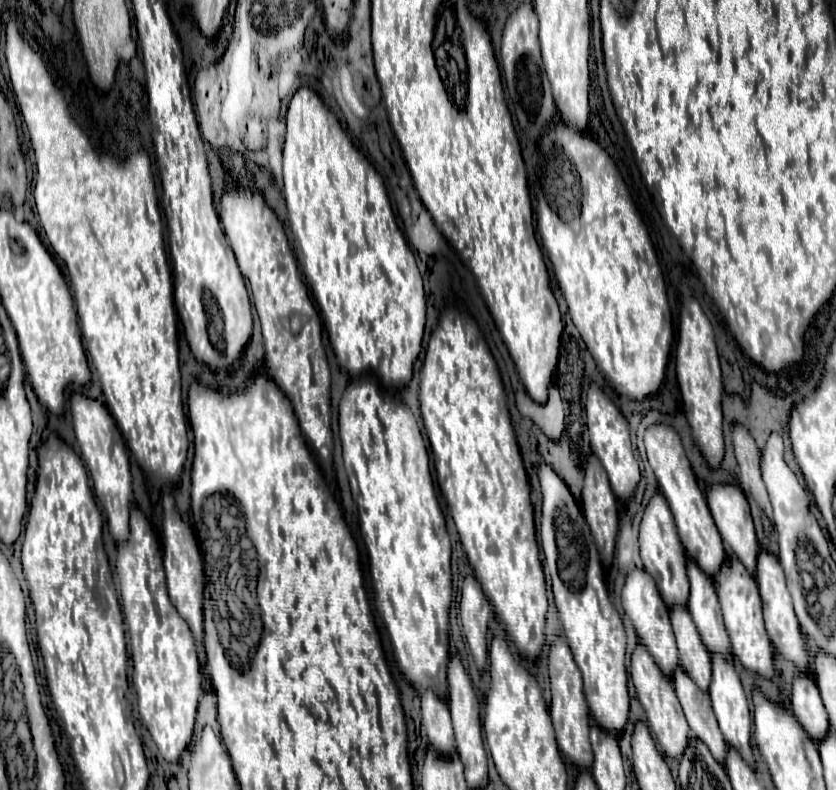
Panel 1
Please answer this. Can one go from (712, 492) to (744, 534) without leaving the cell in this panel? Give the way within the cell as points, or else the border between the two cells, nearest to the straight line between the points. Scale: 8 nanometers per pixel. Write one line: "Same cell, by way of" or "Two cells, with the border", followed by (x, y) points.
Same cell, by way of (745, 531)

